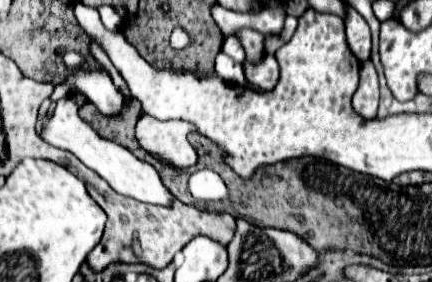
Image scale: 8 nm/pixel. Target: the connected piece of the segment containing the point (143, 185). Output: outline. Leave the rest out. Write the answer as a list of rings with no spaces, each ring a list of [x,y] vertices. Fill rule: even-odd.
[[[71,98],[59,100],[57,106],[55,106],[53,116],[43,120],[41,138],[45,142],[49,142],[51,146],[57,146],[57,148],[63,148],[63,150],[69,150],[71,154],[75,154],[89,170],[99,174],[115,192],[119,192],[123,196],[131,196],[139,202],[157,204],[157,206],[171,206],[173,194],[165,188],[165,184],[161,182],[157,170],[151,164],[139,160],[137,156],[133,156],[125,146],[101,138],[87,122],[83,122],[79,118],[77,110],[79,110],[79,106]]]

